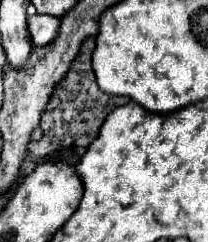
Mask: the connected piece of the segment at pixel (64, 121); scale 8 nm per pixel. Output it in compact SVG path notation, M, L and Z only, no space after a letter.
M88 38L84 40L78 56L74 58L74 62L70 64L68 74L64 76L64 80L54 88L50 102L42 114L42 130L44 136L40 142L30 142L30 154L36 158L44 158L50 156L62 148L88 148L92 144L92 140L98 136L98 128L102 126L102 122L106 120L106 116L116 110L118 106L128 104L130 100L126 96L110 96L104 94L98 84L96 84L96 76L92 70L92 52L96 48L96 38Z

